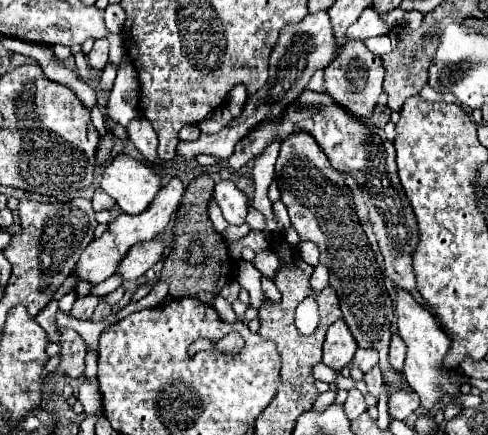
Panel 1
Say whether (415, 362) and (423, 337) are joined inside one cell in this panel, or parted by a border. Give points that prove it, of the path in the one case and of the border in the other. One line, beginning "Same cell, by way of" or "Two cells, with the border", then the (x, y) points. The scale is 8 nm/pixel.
Same cell, by way of (415, 351)

